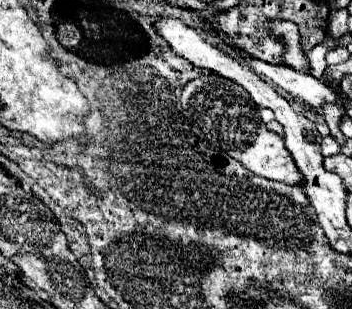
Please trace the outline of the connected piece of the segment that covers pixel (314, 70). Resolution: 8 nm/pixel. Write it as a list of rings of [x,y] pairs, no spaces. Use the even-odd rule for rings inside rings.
[[[327,37],[327,41],[325,43],[321,43],[321,45],[317,45],[313,51],[309,51],[309,75],[315,75],[317,79],[321,79],[323,77],[323,73],[325,73],[325,69],[327,69],[327,63],[325,63],[325,55],[327,55],[327,51],[329,49],[333,49],[335,45],[331,43],[331,39]]]

